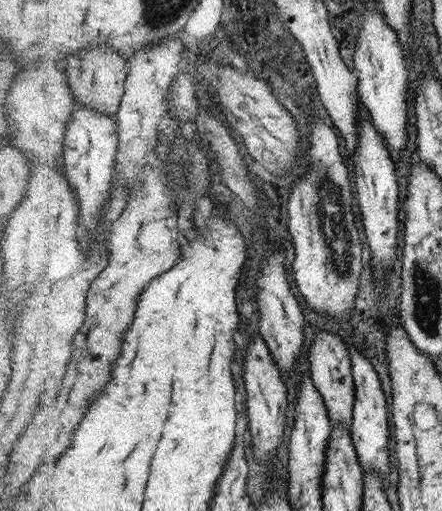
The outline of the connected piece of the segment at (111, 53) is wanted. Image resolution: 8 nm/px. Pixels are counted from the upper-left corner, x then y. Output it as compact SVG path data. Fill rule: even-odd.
M92 46L83 52L71 55L66 72L80 105L90 106L111 116L118 115L127 94L127 81L130 74L130 61L120 50L106 46Z

